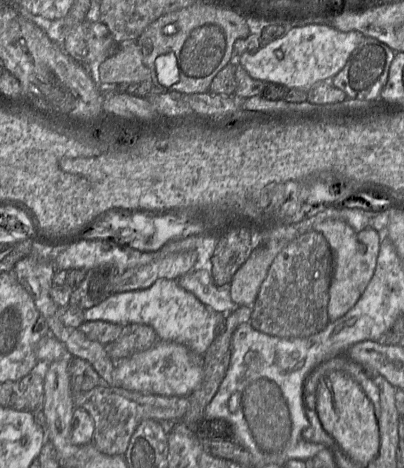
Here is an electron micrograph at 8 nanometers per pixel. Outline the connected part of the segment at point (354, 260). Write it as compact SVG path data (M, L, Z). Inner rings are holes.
M325 220L314 224L312 229L323 234L332 252L333 272L329 288L328 316L330 321L335 321L344 316L357 303L368 286L375 271L383 233L372 228L357 231L342 220Z

